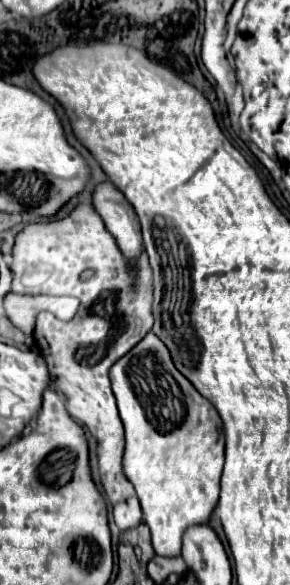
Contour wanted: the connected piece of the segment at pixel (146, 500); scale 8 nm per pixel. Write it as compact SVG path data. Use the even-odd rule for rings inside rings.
M148 333L124 359L118 359L110 371L112 391L118 403L120 419L126 431L126 445L122 455L124 477L134 485L140 501L144 523L150 527L156 555L180 557L182 535L192 525L206 525L214 507L218 505L220 471L224 463L224 433L216 409L172 367L168 349L156 335Z

